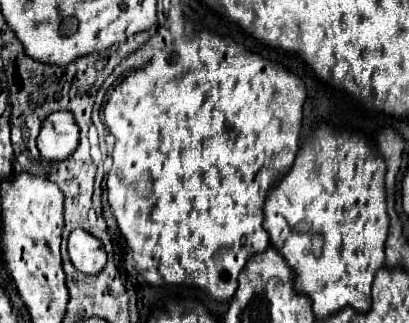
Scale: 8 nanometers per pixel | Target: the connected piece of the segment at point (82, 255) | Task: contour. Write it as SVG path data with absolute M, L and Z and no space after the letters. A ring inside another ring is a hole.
M75 229L69 235L69 257L75 269L85 275L97 275L107 263L107 251L101 241L83 229Z

